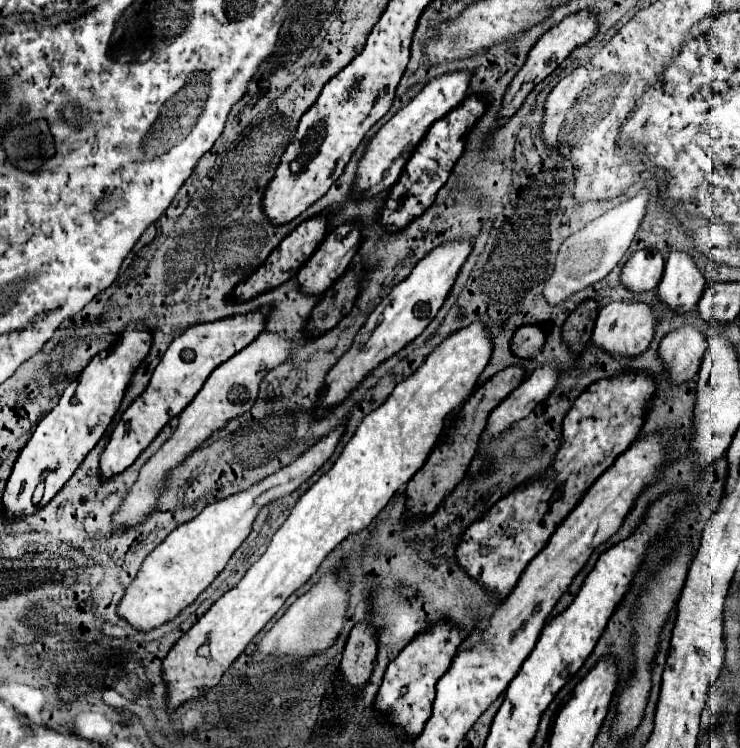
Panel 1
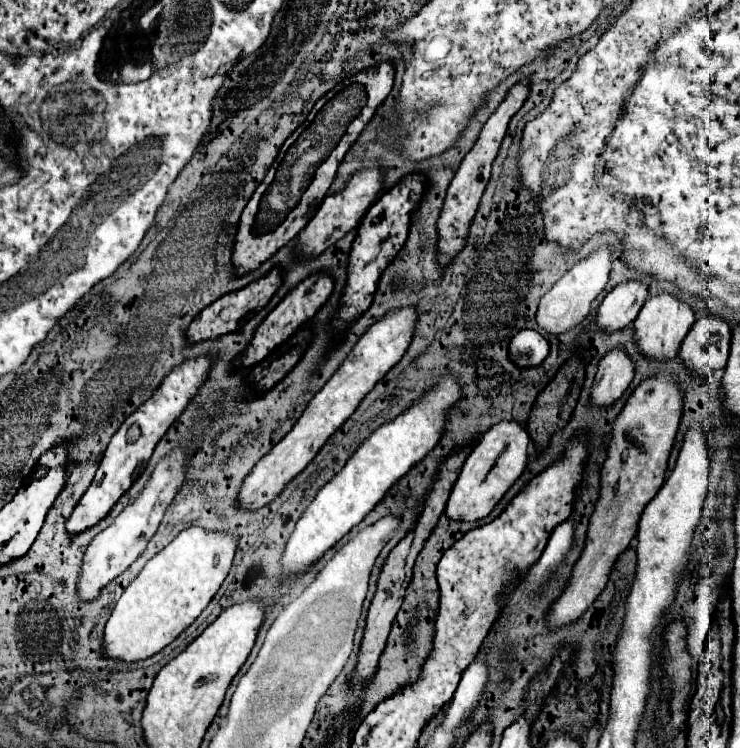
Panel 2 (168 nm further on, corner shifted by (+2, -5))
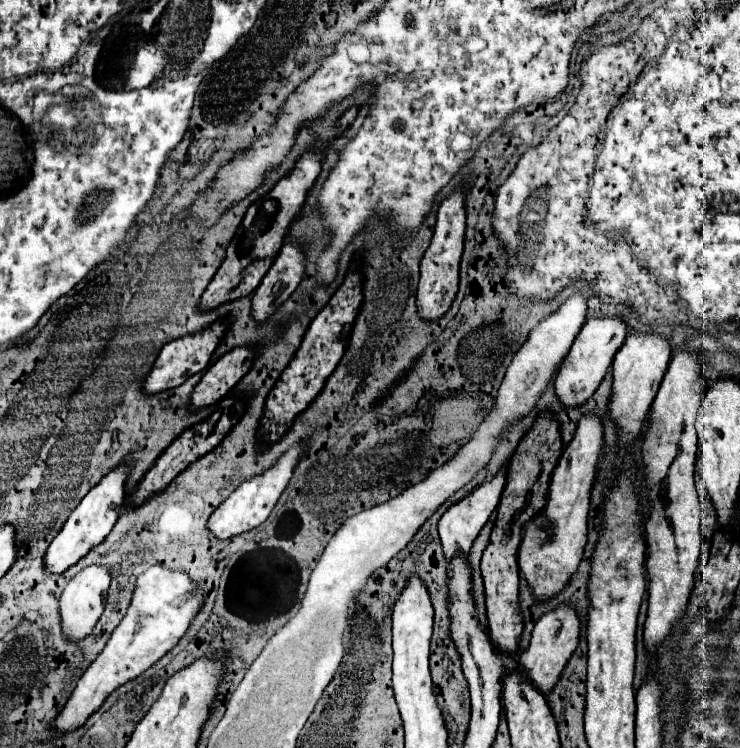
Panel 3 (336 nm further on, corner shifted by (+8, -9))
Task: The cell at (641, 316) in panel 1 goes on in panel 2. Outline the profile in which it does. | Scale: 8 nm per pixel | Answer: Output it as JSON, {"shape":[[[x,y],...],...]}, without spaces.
{"shape":[[[622,348],[610,350],[598,366],[596,382],[590,390],[590,404],[596,408],[612,406],[626,392],[632,382],[634,366]]]}

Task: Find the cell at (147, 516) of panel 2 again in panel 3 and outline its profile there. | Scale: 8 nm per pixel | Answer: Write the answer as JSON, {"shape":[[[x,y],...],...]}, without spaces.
{"shape":[[[102,564],[86,566],[84,570],[80,570],[68,582],[68,586],[64,588],[64,592],[60,596],[60,614],[62,614],[62,632],[64,632],[64,636],[68,636],[70,640],[78,640],[78,638],[84,638],[92,632],[92,628],[96,626],[96,622],[98,622],[98,618],[104,610],[108,586],[110,586],[110,572]]]}

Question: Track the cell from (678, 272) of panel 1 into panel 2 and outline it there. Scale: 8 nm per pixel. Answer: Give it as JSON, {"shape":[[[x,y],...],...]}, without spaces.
{"shape":[[[658,294],[646,300],[638,318],[634,320],[634,344],[638,352],[652,360],[672,360],[678,356],[680,344],[694,324],[694,312],[670,294]]]}

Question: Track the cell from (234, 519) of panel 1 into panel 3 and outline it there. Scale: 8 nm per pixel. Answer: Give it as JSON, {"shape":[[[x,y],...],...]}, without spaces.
{"shape":[[[152,566],[144,574],[140,574],[122,622],[114,628],[100,656],[96,656],[96,660],[78,680],[78,686],[58,714],[54,728],[58,732],[70,732],[82,726],[86,718],[100,708],[100,704],[112,690],[140,676],[178,644],[178,640],[186,634],[192,620],[196,618],[200,606],[204,606],[204,596],[198,592],[196,582],[188,572],[168,566]]]}

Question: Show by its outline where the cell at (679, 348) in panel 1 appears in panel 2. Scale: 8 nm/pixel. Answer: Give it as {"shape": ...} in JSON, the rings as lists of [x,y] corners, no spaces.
{"shape":[[[658,376],[644,380],[628,398],[624,410],[618,414],[612,426],[608,458],[600,474],[600,498],[590,518],[586,546],[572,568],[572,578],[566,590],[552,604],[546,616],[546,624],[550,628],[568,626],[582,618],[582,614],[606,588],[610,568],[638,532],[638,520],[642,510],[664,484],[666,462],[674,442],[674,434],[678,430],[680,416],[682,400],[680,388],[676,386],[676,376]]]}

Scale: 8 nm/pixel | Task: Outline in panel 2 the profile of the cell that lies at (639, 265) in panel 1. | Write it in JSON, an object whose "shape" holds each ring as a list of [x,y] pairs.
{"shape":[[[636,280],[616,286],[602,300],[596,314],[596,326],[606,334],[626,328],[638,316],[640,308],[646,302],[646,296],[648,296],[646,286],[642,286]]]}

